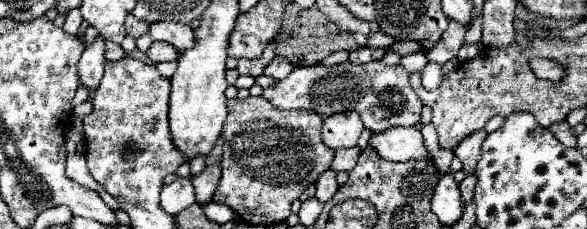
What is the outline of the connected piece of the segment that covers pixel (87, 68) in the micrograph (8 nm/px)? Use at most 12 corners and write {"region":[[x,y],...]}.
{"region":[[103,37],[79,59],[79,83],[93,97],[105,67]]}

